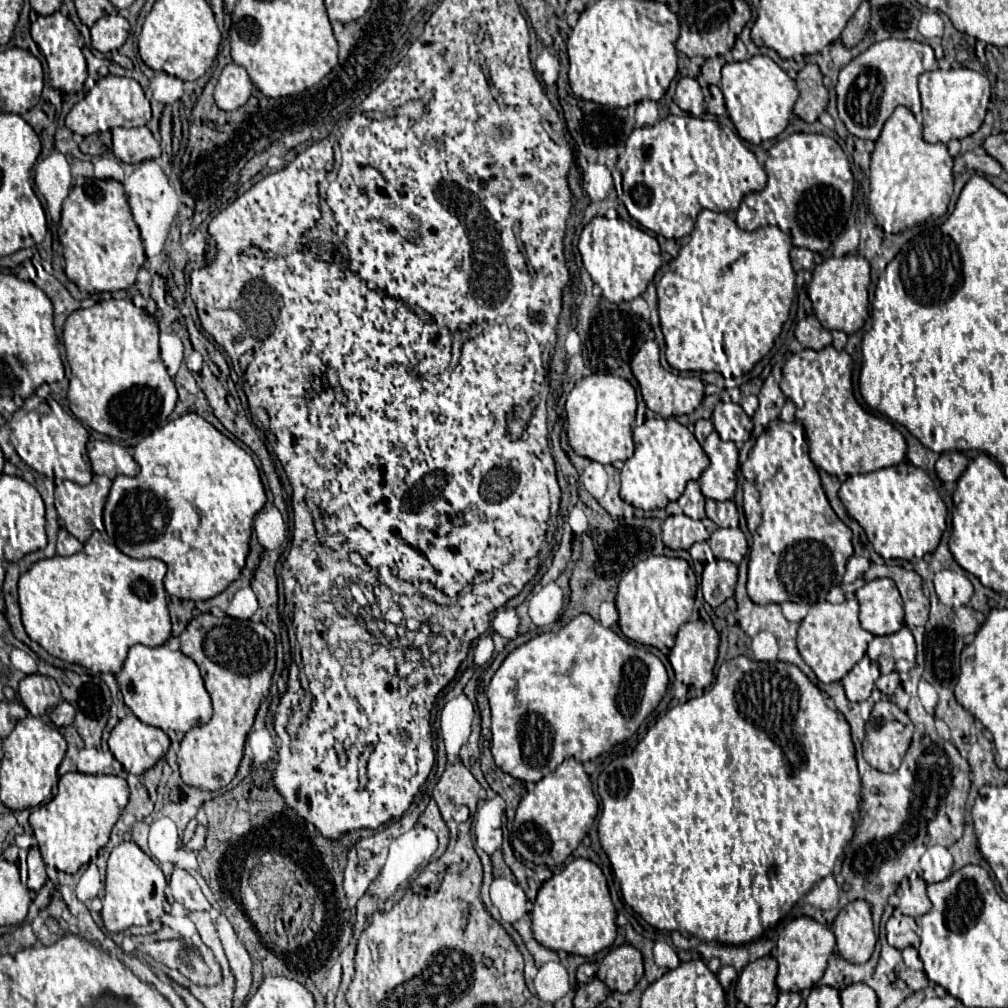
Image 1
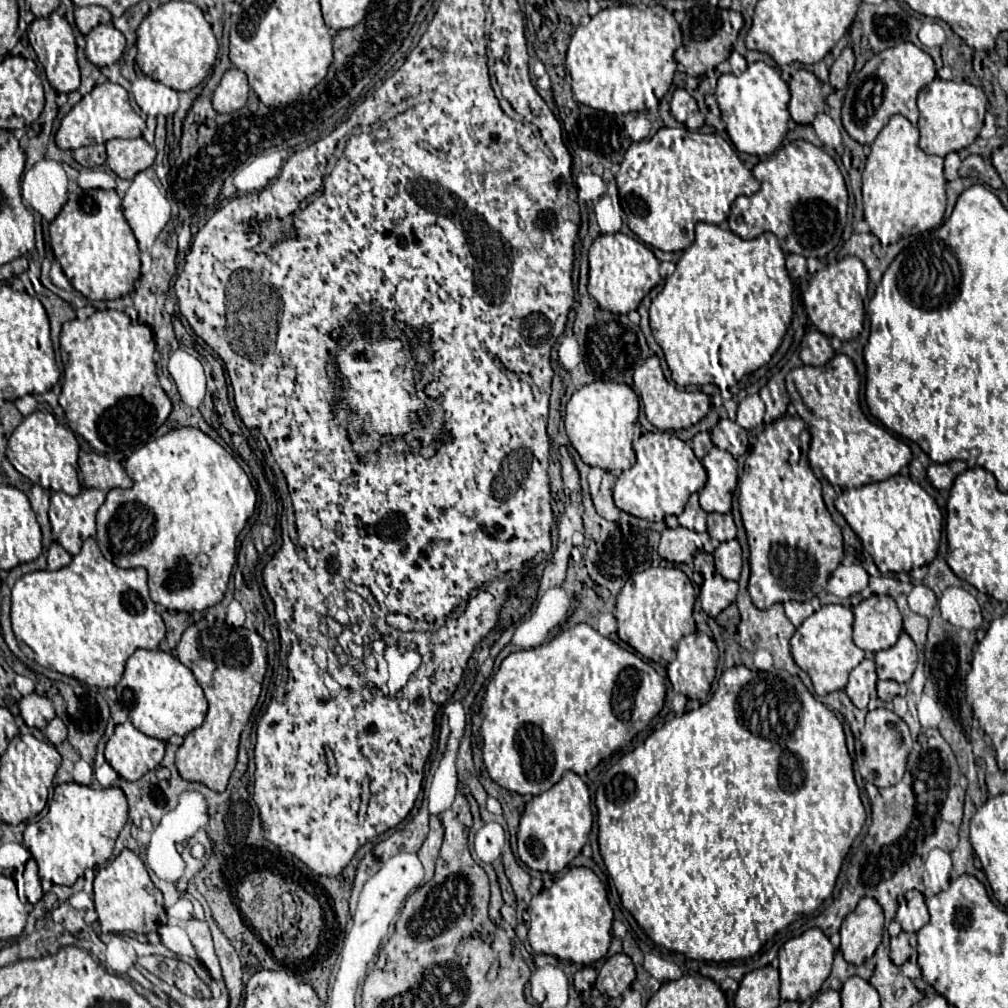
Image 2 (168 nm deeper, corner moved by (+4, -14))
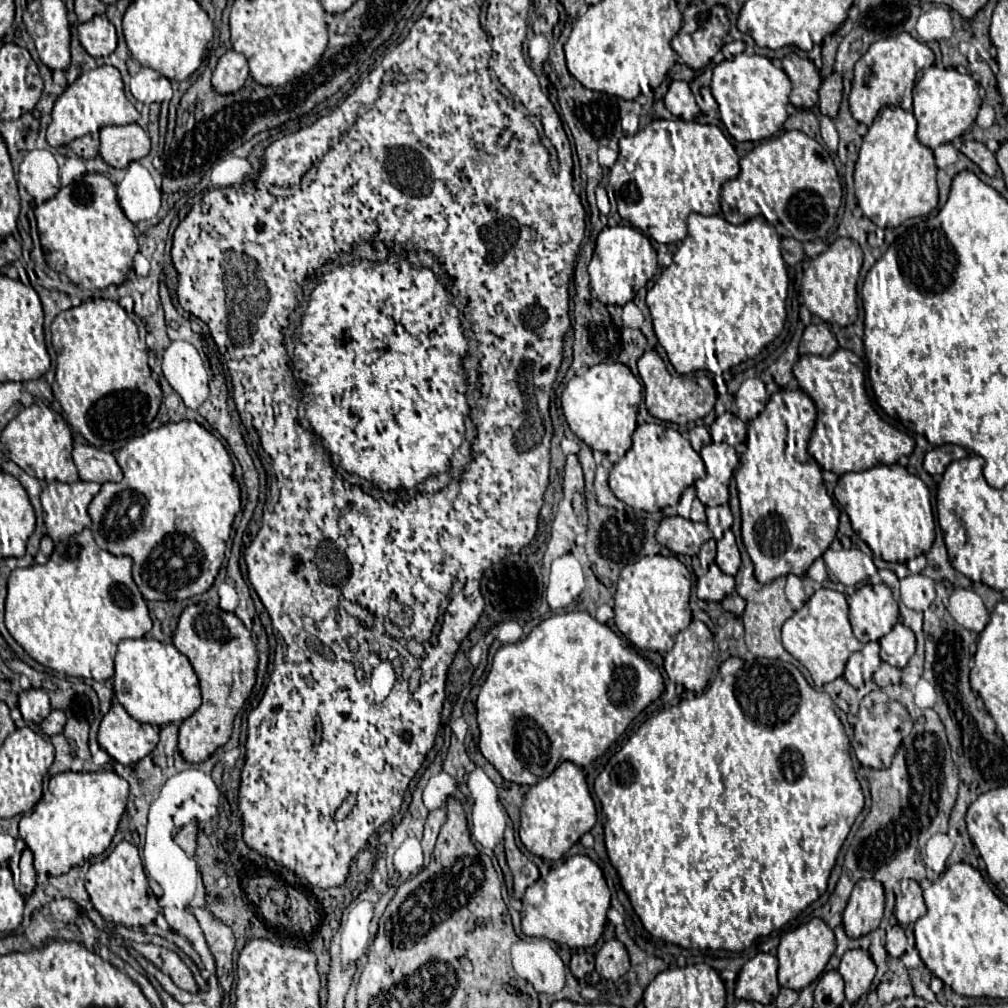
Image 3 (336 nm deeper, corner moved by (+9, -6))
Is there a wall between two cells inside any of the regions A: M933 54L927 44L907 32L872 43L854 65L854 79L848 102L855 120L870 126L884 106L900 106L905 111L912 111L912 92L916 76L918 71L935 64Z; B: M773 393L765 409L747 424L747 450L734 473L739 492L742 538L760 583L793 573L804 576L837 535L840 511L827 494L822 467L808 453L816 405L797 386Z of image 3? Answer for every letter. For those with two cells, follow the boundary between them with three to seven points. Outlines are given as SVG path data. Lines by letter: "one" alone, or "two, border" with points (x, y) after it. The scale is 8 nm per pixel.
A: one
B: one

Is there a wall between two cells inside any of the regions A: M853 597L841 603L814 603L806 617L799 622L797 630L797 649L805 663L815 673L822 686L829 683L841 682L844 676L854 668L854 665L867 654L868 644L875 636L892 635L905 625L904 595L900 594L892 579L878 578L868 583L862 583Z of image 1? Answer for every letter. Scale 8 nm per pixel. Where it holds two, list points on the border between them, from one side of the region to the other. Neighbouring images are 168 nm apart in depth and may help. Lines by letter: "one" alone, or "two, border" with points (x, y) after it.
A: two, border (853, 596), (858, 604), (859, 624), (875, 635)

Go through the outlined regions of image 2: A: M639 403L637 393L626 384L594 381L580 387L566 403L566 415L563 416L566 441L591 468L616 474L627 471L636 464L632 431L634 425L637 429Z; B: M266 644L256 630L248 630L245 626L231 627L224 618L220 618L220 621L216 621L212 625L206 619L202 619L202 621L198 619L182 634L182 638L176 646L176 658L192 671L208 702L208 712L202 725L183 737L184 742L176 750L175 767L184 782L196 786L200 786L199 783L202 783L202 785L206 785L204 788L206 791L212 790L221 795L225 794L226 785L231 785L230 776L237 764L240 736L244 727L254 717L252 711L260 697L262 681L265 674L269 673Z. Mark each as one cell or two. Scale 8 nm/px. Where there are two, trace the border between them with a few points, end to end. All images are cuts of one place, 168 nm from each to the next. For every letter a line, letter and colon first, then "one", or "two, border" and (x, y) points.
A: one
B: one

